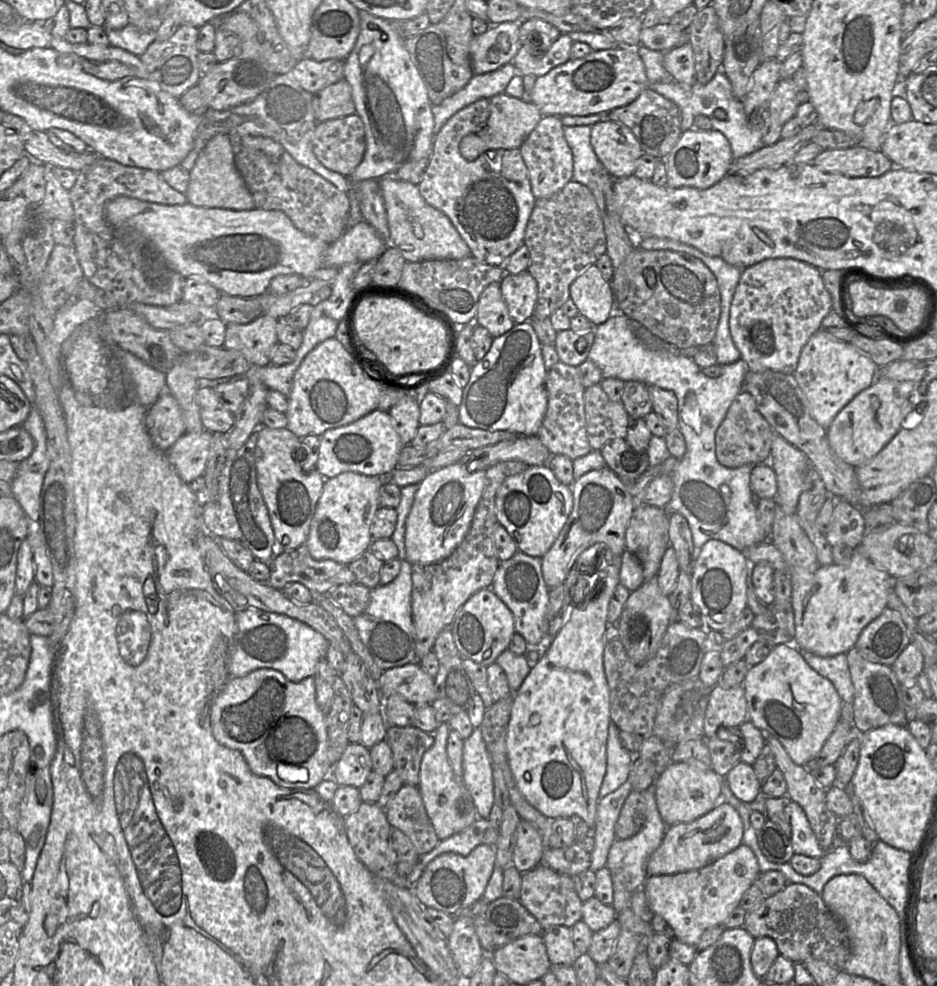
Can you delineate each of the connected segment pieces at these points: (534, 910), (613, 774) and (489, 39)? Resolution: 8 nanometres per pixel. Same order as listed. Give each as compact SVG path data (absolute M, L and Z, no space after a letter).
M540 864L523 873L521 879L519 901L537 919L543 931L555 926L571 928L582 919L583 901L580 900L576 892L573 877L557 873Z
M611 721L606 744L606 772L598 794L598 801L626 782L631 770L635 755L622 746L619 733L618 726Z
M503 22L491 25L481 35L474 35L470 45L470 59L474 74L495 71L512 63L521 44L519 22Z

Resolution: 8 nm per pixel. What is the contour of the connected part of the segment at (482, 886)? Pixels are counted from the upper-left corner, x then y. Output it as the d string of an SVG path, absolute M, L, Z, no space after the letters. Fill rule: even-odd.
M486 844L477 846L466 856L452 852L441 854L427 864L413 886L413 892L426 907L446 914L454 914L482 899L493 872L495 860L494 847Z

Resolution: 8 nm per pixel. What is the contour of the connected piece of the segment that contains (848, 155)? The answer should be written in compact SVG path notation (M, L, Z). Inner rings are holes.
M861 146L823 150L812 161L819 169L849 177L881 176L893 168L893 162L881 151Z

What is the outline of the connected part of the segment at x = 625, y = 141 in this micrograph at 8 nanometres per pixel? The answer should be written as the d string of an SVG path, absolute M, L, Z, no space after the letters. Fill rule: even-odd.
M606 117L591 127L592 148L607 172L614 179L634 175L637 161L644 153L632 131Z

